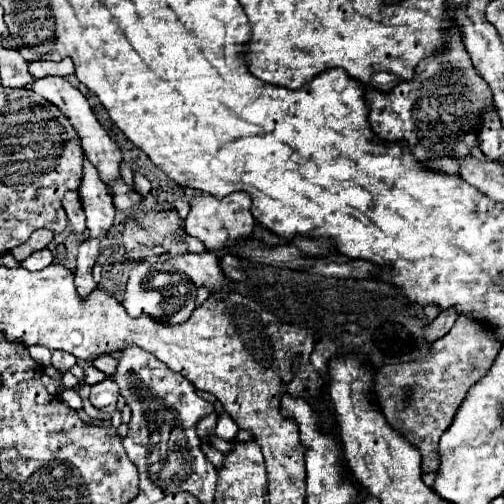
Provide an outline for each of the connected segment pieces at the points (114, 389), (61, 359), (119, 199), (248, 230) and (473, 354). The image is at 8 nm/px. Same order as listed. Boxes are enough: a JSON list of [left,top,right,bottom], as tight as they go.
[[90,378,118,412],[52,350,76,372],[110,178,142,210],[186,192,254,258],[374,316,500,472]]

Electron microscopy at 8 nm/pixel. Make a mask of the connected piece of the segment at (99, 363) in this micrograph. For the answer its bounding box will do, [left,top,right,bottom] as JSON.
[92,354,116,376]

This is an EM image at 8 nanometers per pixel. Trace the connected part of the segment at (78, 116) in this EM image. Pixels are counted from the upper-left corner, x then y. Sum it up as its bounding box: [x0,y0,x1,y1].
[32,76,122,186]

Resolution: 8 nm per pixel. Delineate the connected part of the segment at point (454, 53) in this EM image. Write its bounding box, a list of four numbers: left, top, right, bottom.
[366,28,494,174]

